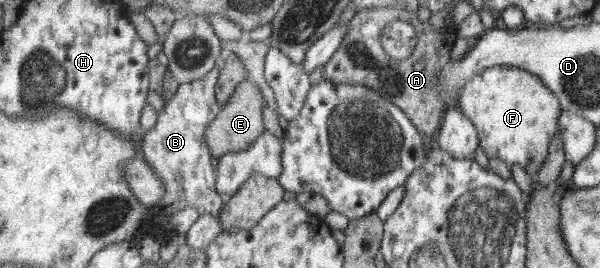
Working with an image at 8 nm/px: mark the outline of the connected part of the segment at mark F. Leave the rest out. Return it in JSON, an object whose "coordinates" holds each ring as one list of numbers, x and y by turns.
{"coordinates":[[518,66,489,67,466,84,458,103,462,111,475,124,475,129,479,132,480,144,488,158,498,158,508,165,518,164,531,176,538,173,550,154,551,141,555,139,561,113,554,91,545,86,542,78]]}

